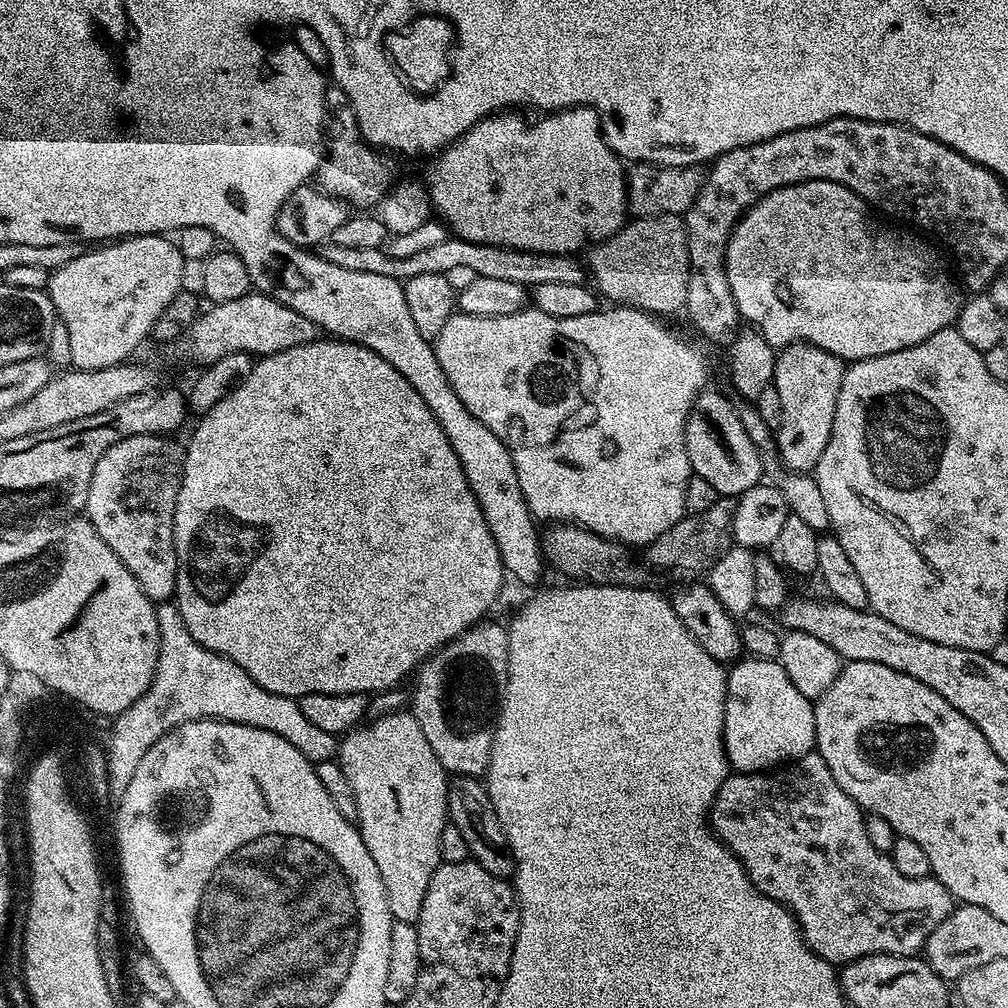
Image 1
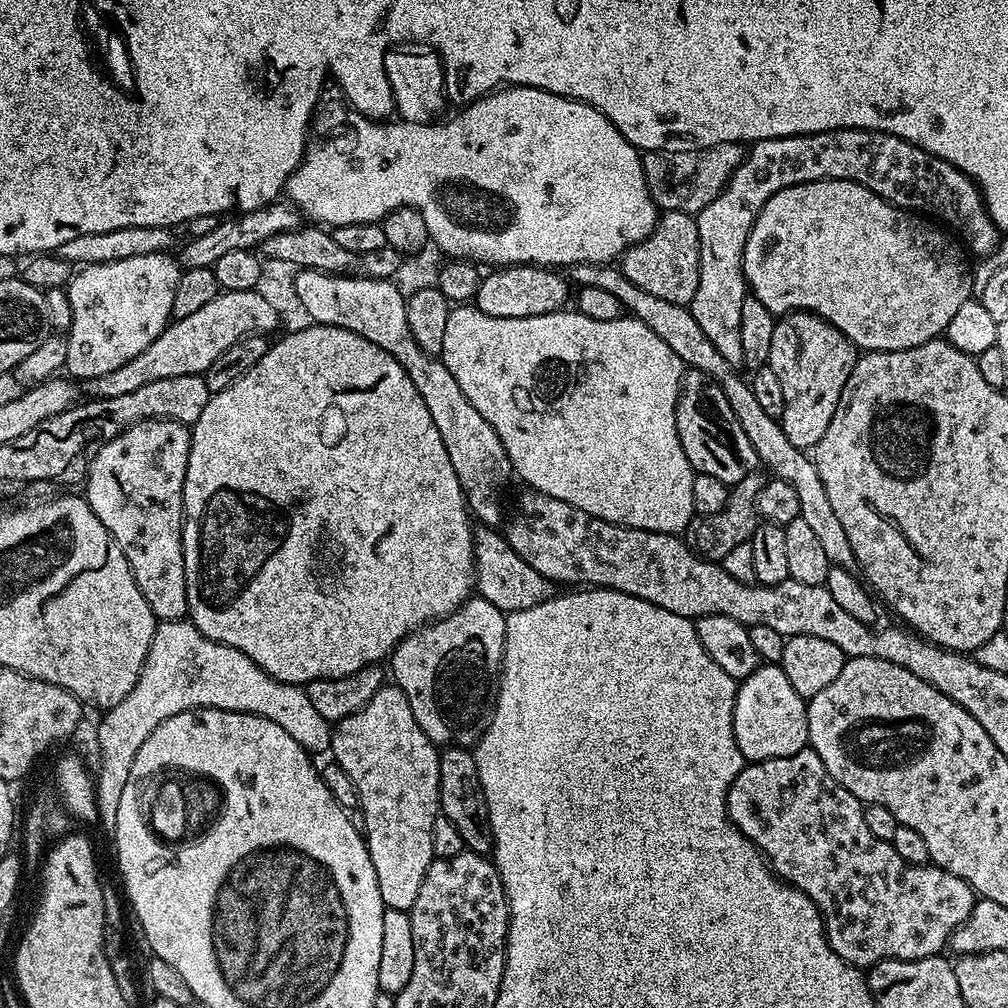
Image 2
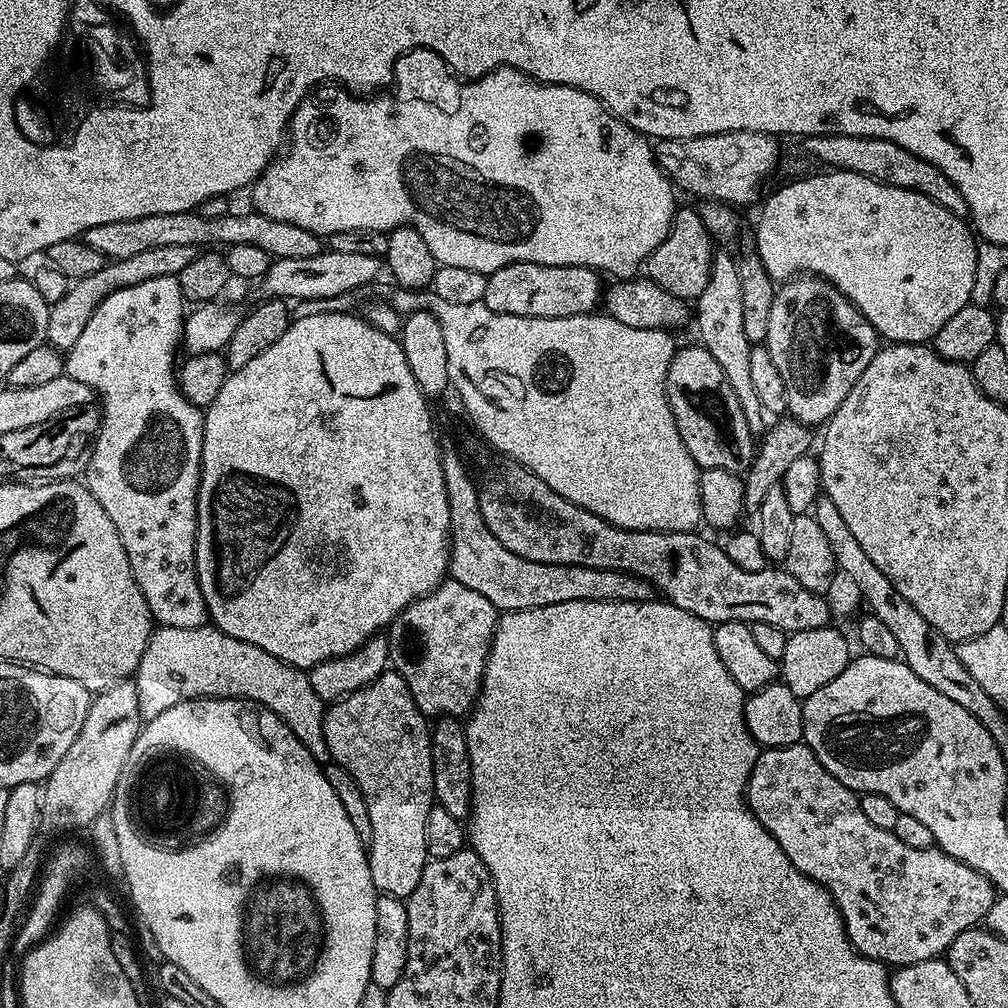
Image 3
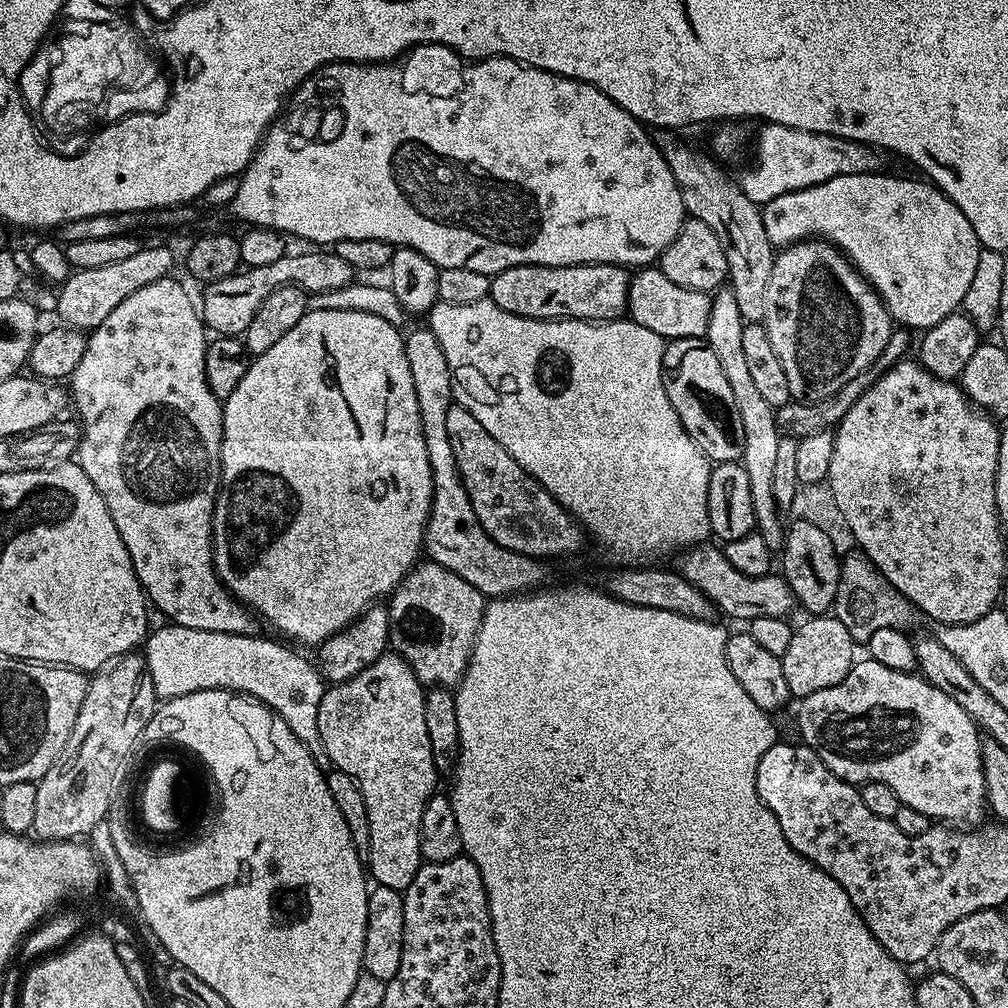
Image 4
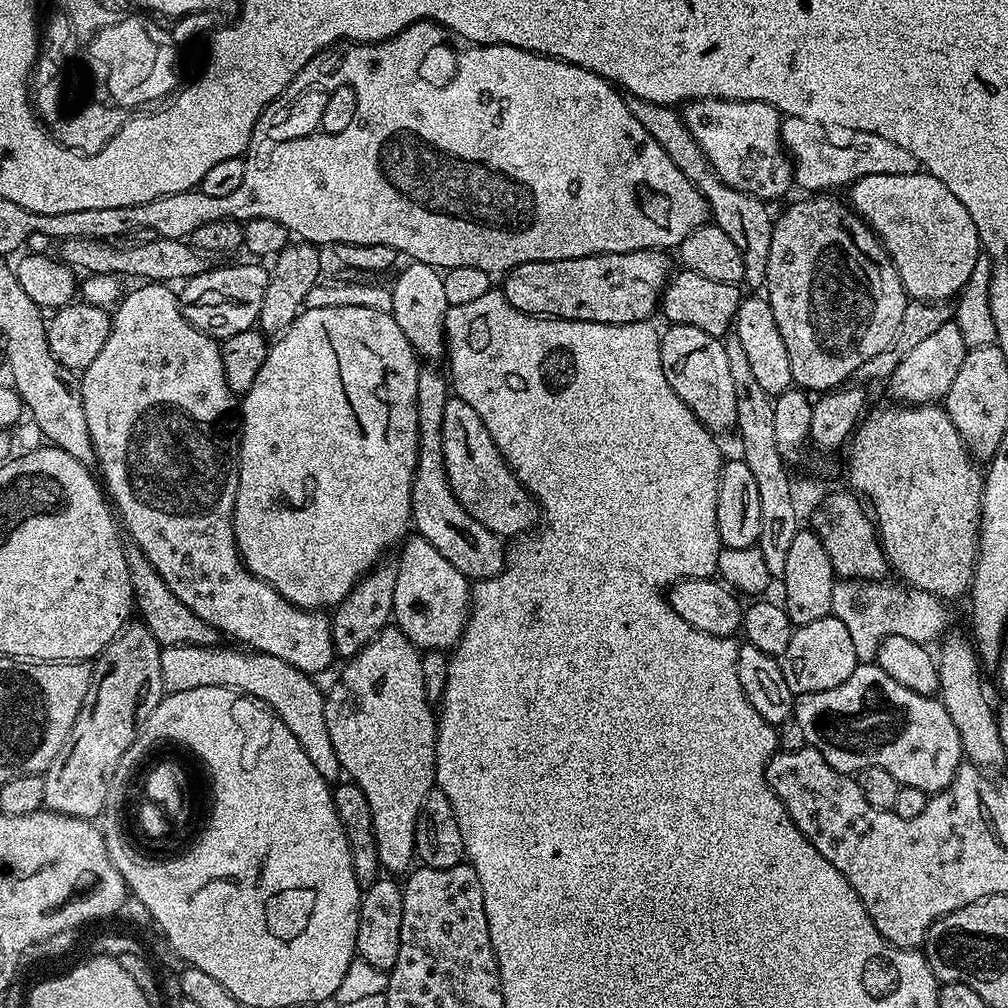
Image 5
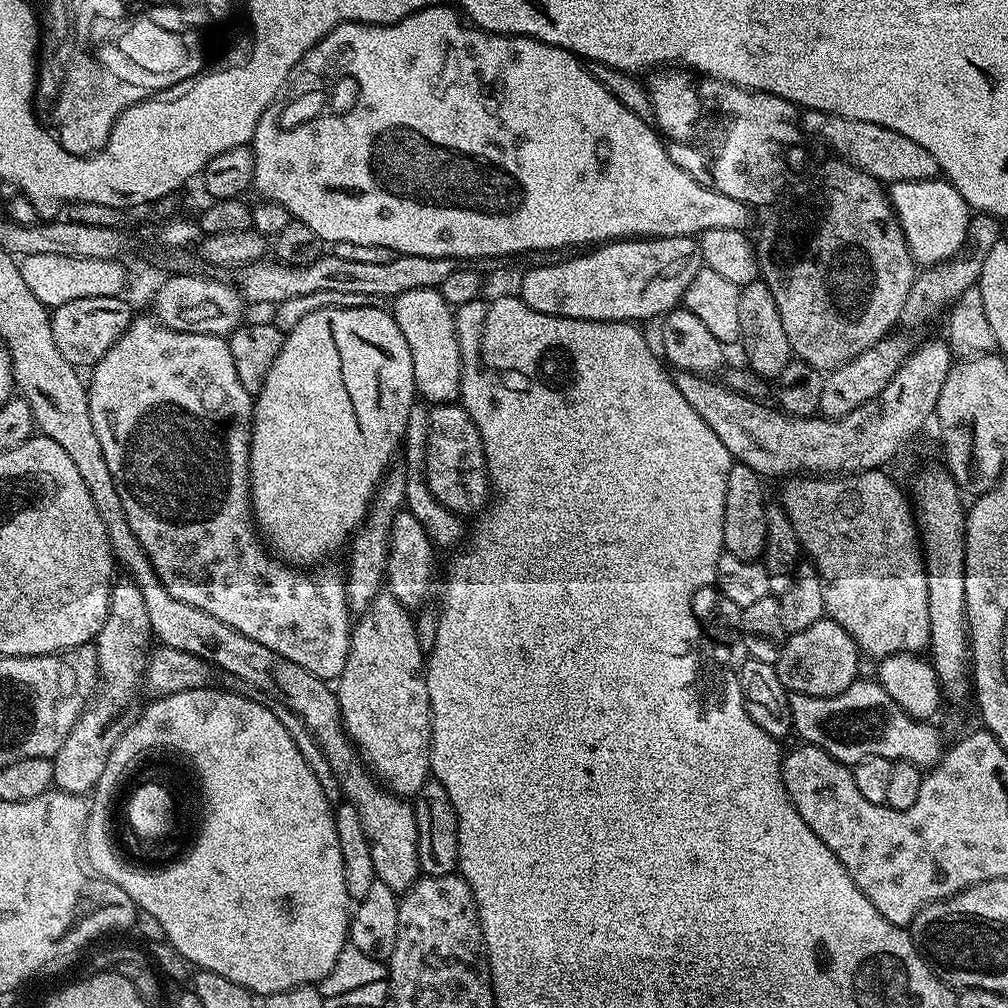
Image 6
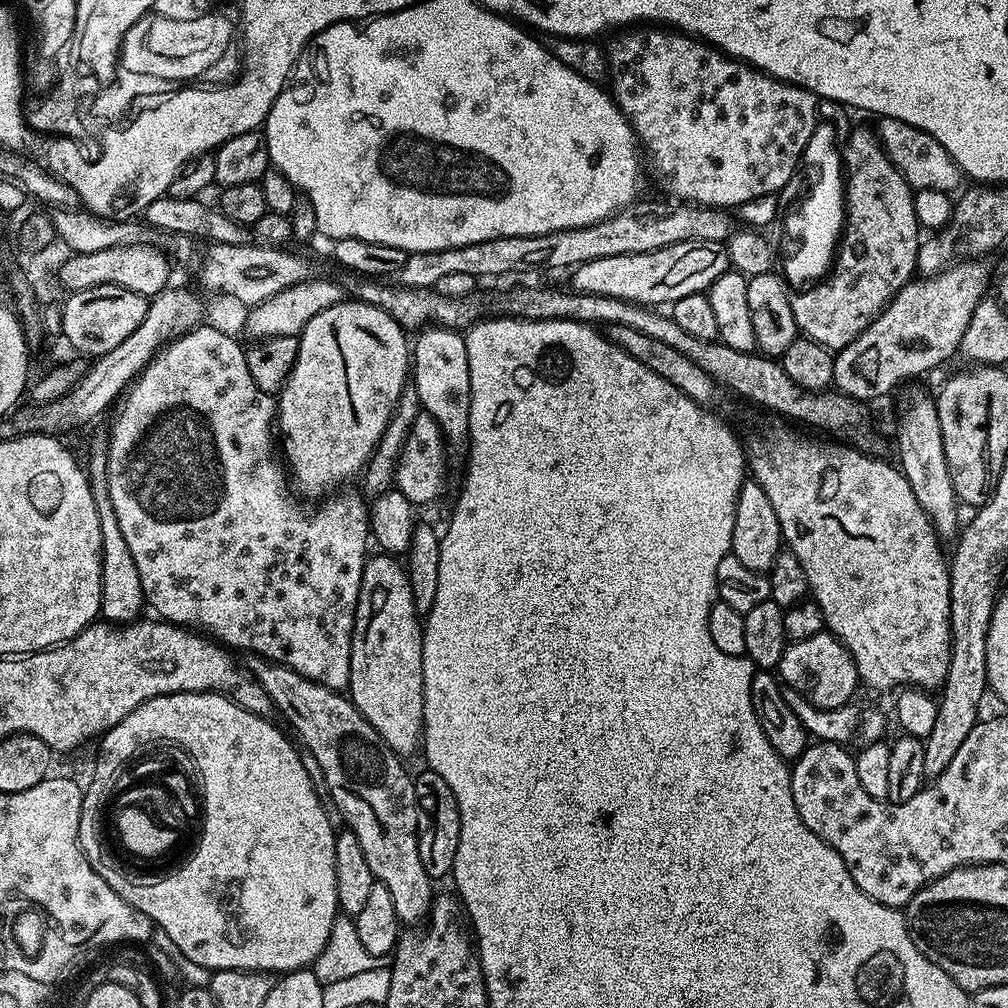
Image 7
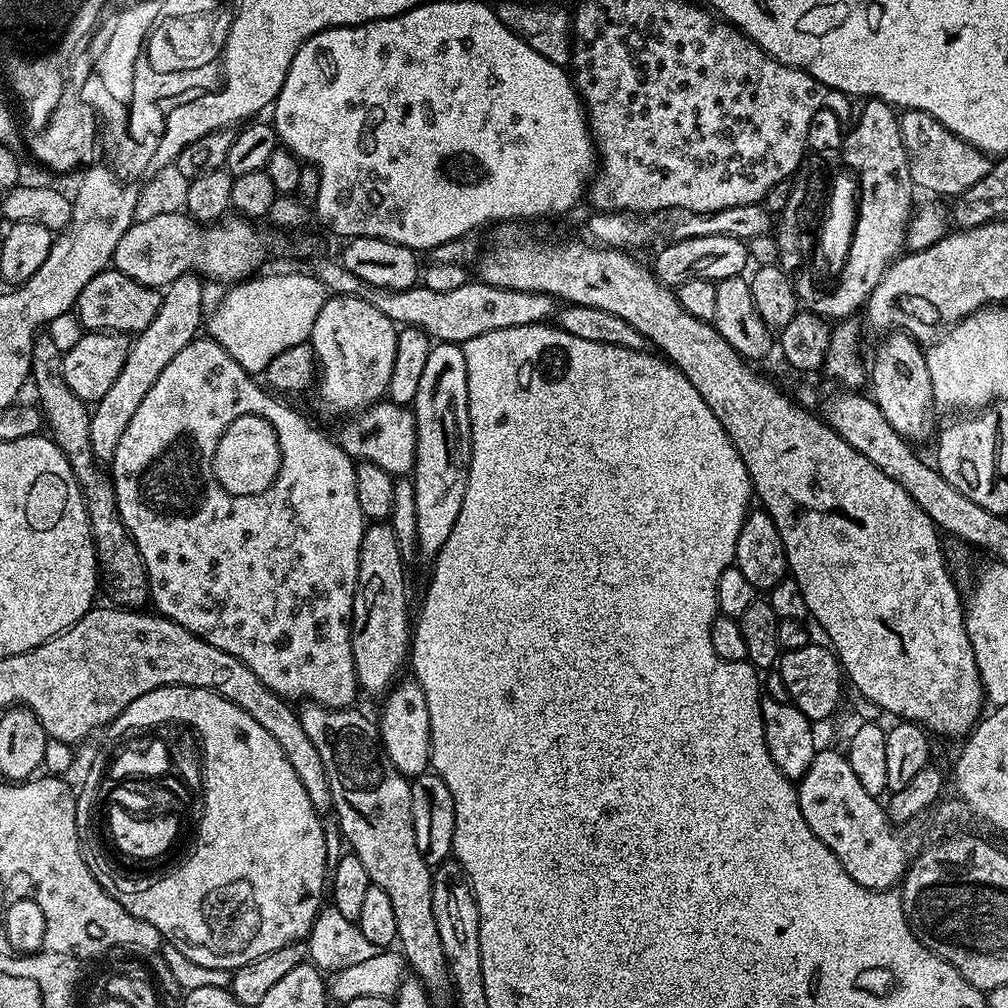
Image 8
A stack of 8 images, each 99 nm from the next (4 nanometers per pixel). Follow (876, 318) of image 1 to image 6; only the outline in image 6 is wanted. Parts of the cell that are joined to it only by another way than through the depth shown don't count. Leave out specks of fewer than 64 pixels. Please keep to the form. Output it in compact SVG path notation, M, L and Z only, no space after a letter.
M943 178L930 180L897 180L890 188L890 199L896 210L896 219L908 243L913 260L920 266L931 266L945 258L951 258L964 247L968 233L970 209L968 203L958 194L954 185Z

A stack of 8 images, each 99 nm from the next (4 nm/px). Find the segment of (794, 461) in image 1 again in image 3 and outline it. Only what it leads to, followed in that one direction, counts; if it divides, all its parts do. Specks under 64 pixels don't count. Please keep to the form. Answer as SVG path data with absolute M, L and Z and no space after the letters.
M801 274L776 288L766 347L786 382L787 415L803 424L820 426L836 413L854 382L862 378L862 370L882 347L882 337L832 283Z

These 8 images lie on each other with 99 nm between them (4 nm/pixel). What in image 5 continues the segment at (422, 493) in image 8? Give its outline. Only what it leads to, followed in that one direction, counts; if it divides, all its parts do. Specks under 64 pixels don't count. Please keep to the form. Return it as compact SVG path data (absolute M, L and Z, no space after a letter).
M415 262L405 263L405 268L401 267L395 273L396 281L390 284L392 294L392 310L391 314L394 322L398 322L398 326L402 326L402 334L406 334L406 338L410 342L410 346L416 351L417 357L426 359L428 362L436 362L432 360L443 361L446 356L446 341L444 339L444 319L448 313L450 305L446 302L446 294L442 287L444 281L443 275L437 269L431 268L429 264L418 264Z

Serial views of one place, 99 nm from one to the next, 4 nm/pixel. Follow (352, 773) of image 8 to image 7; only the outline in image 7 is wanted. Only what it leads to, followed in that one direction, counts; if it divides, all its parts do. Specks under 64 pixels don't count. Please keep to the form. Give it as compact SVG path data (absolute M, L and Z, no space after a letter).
M255 654L247 657L246 667L257 682L270 694L275 711L281 712L296 727L300 735L299 743L314 758L318 758L318 766L322 766L322 774L326 778L326 786L330 786L330 794L338 806L343 823L358 838L362 845L362 854L366 854L366 863L375 874L379 884L390 890L390 898L394 901L394 914L398 914L401 925L416 926L427 917L432 909L434 891L433 877L426 874L426 866L422 866L422 858L418 850L420 841L420 814L416 806L416 785L413 777L408 777L404 769L405 761L393 752L388 745L366 722L366 718L352 704L351 699L343 691L327 688L284 664L276 664Z

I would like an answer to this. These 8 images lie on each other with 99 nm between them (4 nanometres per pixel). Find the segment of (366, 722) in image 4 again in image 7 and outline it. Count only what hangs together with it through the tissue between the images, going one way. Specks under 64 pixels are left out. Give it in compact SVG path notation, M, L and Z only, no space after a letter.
M387 554L369 555L364 562L356 603L350 650L350 678L346 692L366 722L378 730L380 737L401 758L408 758L422 744L423 637L422 620L416 614L405 565L397 557Z

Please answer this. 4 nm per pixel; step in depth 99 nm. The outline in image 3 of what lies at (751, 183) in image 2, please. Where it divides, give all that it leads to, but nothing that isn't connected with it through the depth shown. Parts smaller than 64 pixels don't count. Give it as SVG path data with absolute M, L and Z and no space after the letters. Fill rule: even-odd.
M810 136L803 144L805 154L810 159L825 164L822 165L825 169L854 171L883 184L914 190L918 194L926 194L926 198L938 202L956 216L968 216L966 198L962 198L958 186L954 186L954 182L950 182L950 178L946 178L946 174L942 174L938 166L926 162L926 158L918 158L918 154L910 154L910 150L902 150L898 142L865 136ZM720 250L713 255L710 266L710 282L706 282L706 290L694 301L694 324L700 331L699 343L704 345L710 354L722 366L722 374L726 374L726 382L730 382L730 390L734 390L734 398L738 398L738 406L742 406L742 414L746 414L746 422L754 434L765 431L766 413L758 402L758 393L754 390L754 378L750 374L750 350L754 345L746 338L746 329L742 323L742 278L738 278L736 256Z

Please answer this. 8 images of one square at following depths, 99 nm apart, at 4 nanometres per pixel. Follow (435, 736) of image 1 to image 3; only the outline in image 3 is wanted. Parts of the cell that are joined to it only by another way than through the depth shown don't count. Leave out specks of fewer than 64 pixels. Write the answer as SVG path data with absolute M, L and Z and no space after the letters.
M451 578L444 579L430 594L408 604L393 618L386 629L389 661L391 667L410 686L410 694L425 717L464 718L475 709L497 623L496 607L487 598L482 598L478 590L470 590L470 586L462 586L462 582Z

